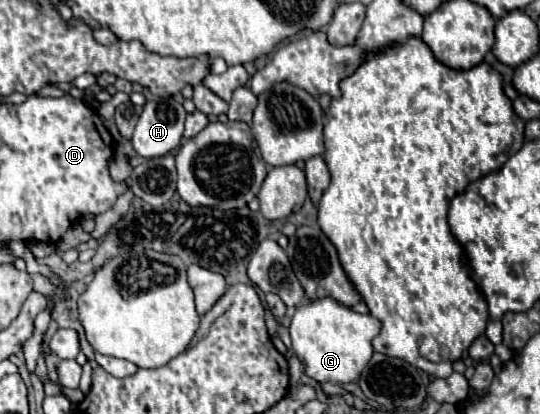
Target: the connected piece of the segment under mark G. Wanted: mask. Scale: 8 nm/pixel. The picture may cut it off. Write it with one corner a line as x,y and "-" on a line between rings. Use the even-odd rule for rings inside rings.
327,298
327,300
315,300
315,302
299,306
291,318
289,332
291,332
291,340
293,340
293,348
297,352
297,358
303,362
307,376
311,376
317,382
351,384
351,382
359,380
363,368
367,366
367,360
371,360
371,354
373,354
371,342
381,332
381,322
369,314
357,314
357,312
337,304
335,300

